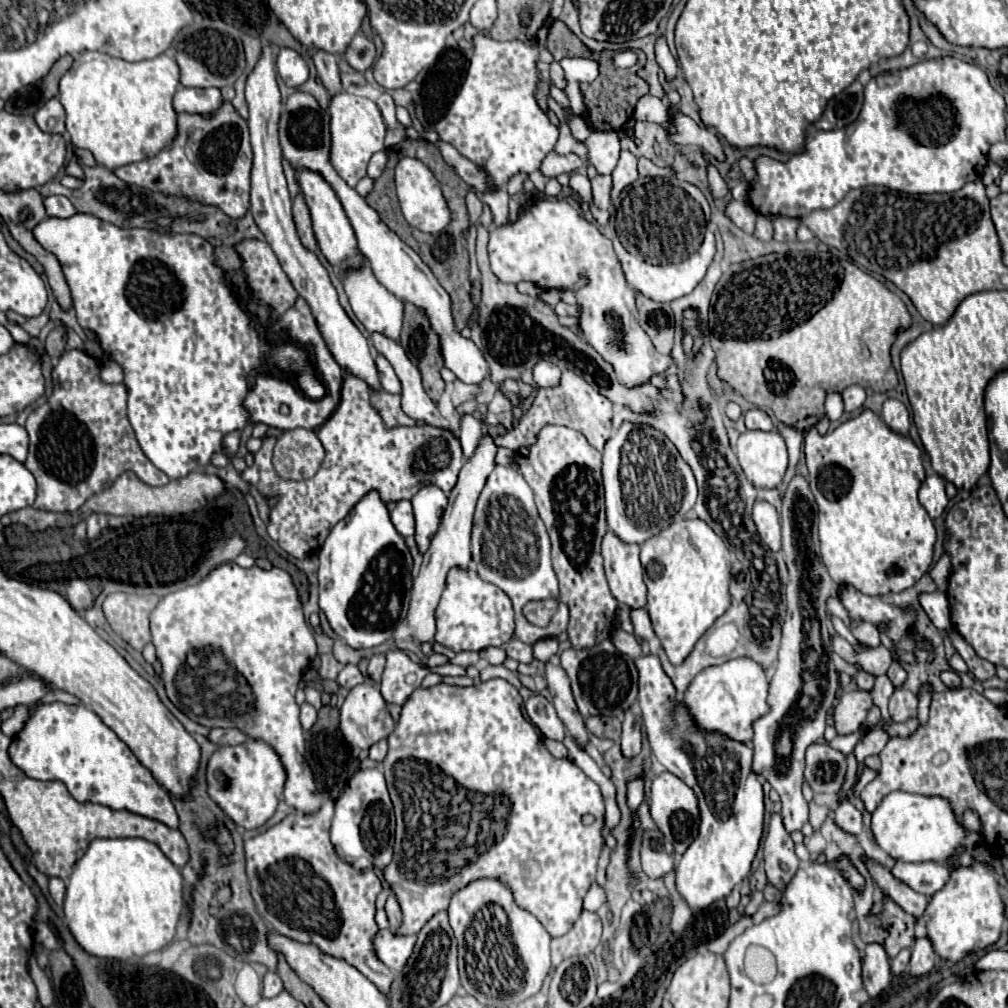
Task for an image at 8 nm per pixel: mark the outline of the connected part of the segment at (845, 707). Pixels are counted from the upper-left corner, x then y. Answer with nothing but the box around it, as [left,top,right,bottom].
[834,690,872,734]

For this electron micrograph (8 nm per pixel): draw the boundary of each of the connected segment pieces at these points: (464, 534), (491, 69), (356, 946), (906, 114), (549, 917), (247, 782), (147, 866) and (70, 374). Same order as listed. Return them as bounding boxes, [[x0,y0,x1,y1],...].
[[408,434,498,642],[436,34,558,190],[244,802,394,994],[748,56,1006,218],[382,678,604,938],[206,740,286,830],[64,838,184,960],[24,350,170,512]]

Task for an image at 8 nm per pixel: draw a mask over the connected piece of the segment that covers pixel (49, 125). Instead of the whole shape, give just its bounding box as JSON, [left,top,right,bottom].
[34,98,66,134]

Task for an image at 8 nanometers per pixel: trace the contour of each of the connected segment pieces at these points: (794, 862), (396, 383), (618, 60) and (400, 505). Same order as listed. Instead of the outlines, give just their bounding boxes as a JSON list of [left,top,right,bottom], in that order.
[[764,814,800,892],[376,356,400,394],[612,50,636,68],[390,500,414,536]]

